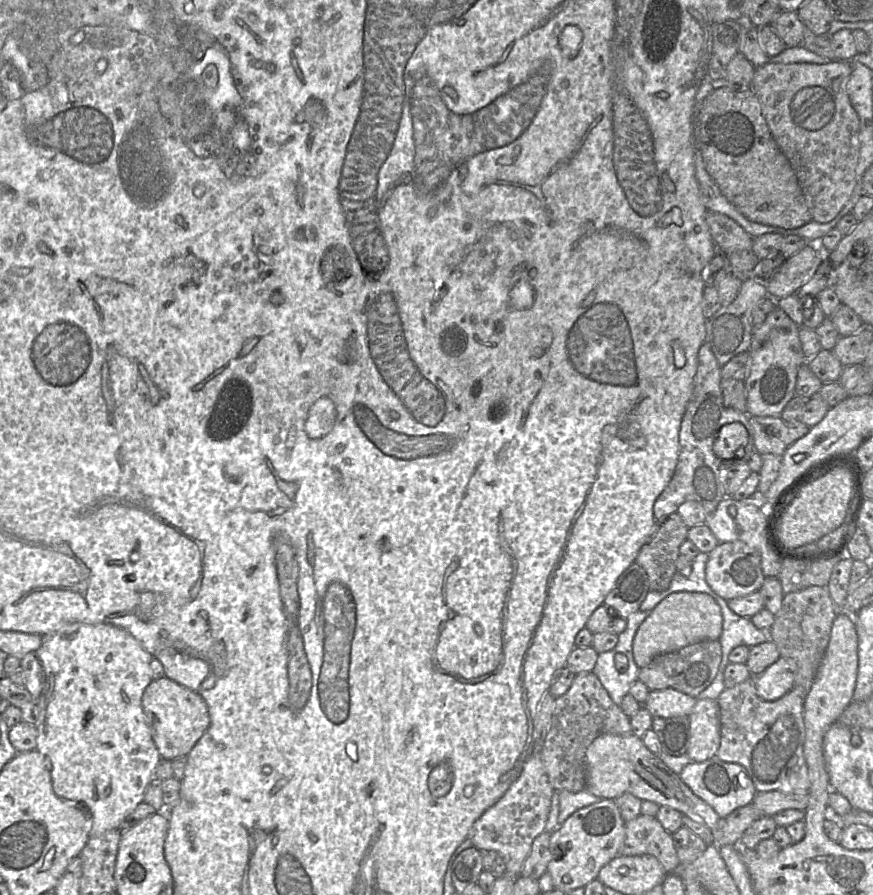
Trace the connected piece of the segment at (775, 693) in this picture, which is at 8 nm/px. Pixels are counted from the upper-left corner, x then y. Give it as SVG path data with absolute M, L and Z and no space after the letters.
M780 657L761 674L752 675L757 695L766 701L782 697L793 688L796 670L793 659Z

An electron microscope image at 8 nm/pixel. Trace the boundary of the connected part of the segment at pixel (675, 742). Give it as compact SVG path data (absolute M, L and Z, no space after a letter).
M687 716L654 717L651 729L657 735L664 753L680 756L687 751L689 727L689 717Z

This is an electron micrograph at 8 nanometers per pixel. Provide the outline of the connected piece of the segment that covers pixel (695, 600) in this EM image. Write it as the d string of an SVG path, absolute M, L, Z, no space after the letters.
M676 592L663 599L639 626L633 640L633 657L639 668L655 657L677 651L705 640L718 640L722 633L722 614L719 605L708 594Z

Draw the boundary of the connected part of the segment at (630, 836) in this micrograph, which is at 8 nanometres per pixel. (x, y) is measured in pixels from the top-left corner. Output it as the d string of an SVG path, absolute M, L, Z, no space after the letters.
M639 815L625 821L625 839L619 856L650 854L658 859L667 874L674 873L680 864L672 834L651 816Z

